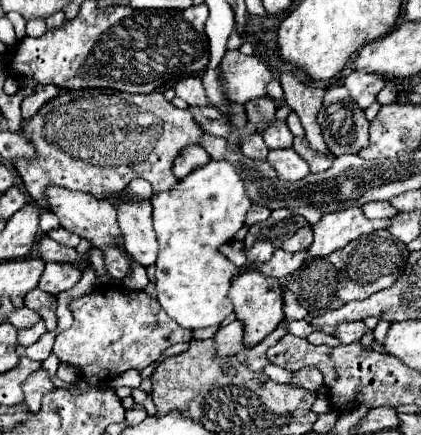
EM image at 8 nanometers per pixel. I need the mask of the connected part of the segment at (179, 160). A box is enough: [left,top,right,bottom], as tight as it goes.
[172,145,210,179]

